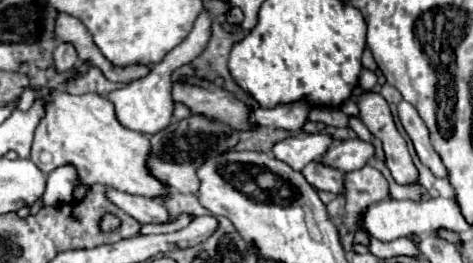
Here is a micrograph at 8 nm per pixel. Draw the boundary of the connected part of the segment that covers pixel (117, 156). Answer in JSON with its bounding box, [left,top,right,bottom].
[32,91,166,201]

